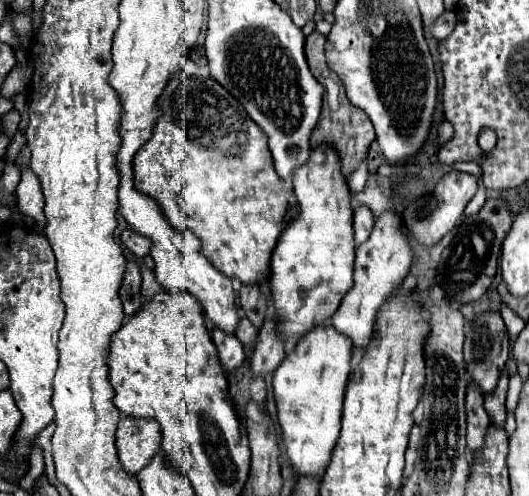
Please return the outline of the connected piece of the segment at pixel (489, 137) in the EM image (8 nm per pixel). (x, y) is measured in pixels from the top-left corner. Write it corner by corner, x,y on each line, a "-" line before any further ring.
483,129
481,135
479,135
479,141
481,141
481,149
491,151
491,149
495,147
495,141
497,141
495,131
493,131
493,129

